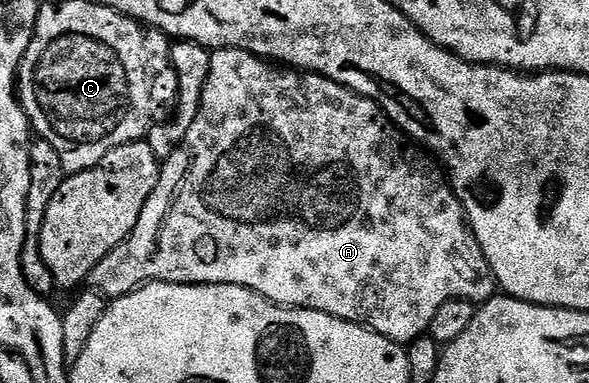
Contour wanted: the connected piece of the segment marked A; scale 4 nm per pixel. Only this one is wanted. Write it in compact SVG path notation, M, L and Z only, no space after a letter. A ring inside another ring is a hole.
M219 48L210 51L209 57L211 58L211 70L207 74L207 86L203 86L203 102L199 102L199 114L195 114L195 122L191 122L191 130L187 130L187 138L183 138L181 145L170 154L168 160L161 164L161 177L151 194L151 198L147 198L147 206L143 206L143 214L139 214L139 222L135 226L135 230L118 248L111 250L111 254L107 254L107 258L99 261L95 270L91 270L87 284L92 291L100 292L106 298L116 298L125 296L128 292L134 292L141 285L150 282L159 284L234 284L235 286L250 288L252 292L258 292L273 304L281 304L285 308L306 308L323 314L331 314L335 318L343 318L352 324L362 324L365 328L379 333L383 338L393 340L402 346L407 346L413 340L418 340L428 333L431 318L435 318L435 314L438 312L439 306L443 306L443 302L472 300L474 304L480 306L495 295L497 279L493 277L493 271L489 269L487 258L483 254L475 234L469 228L469 219L465 217L465 208L459 202L459 198L453 192L451 185L449 185L449 178L446 176L444 168L420 144L410 140L375 101L370 100L368 96L355 94L349 88L344 88L339 82L335 82L326 76L320 76L318 72L286 70L276 63L238 48Z

